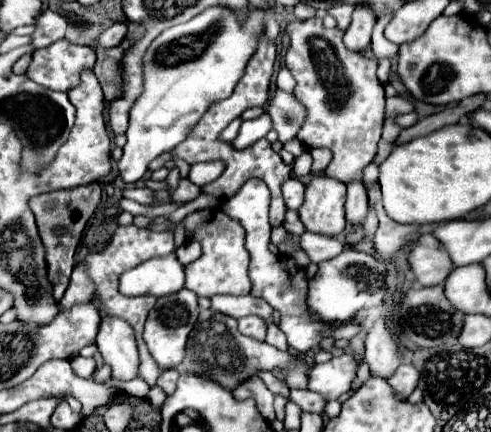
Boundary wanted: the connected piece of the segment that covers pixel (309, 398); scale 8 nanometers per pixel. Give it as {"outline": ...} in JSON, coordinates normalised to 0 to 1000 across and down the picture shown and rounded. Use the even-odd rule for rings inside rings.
{"outline":[[[591,900],[591,928],[599,928],[607,942],[631,956],[656,956],[660,951],[660,924],[656,914],[627,905],[627,900]]]}

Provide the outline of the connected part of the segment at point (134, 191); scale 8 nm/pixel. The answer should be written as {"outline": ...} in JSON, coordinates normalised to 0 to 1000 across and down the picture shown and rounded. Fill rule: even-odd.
{"outline":[[[257,433],[253,442],[248,442],[248,451],[257,456],[257,461],[269,461],[269,465],[277,465],[277,470],[289,470],[289,475],[305,475],[310,465],[314,465],[314,451],[310,451],[310,442],[301,438],[301,433]]]}

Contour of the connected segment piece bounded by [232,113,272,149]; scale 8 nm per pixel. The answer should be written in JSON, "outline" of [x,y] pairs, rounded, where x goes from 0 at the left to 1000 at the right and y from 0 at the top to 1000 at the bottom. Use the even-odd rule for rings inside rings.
{"outline":[[[534,262],[525,275],[509,275],[509,280],[497,280],[493,294],[489,294],[489,308],[485,317],[473,326],[473,336],[481,345],[501,345],[509,340],[513,331],[521,331],[525,322],[542,317],[542,308],[554,299],[554,275],[546,262]]]}

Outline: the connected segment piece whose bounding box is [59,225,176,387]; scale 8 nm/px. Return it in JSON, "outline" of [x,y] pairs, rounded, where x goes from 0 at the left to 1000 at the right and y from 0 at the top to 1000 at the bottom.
{"outline":[[[277,521],[240,525],[228,539],[224,563],[212,576],[179,586],[175,600],[151,618],[141,660],[120,699],[124,718],[143,715],[143,711],[151,711],[155,704],[179,701],[179,697],[183,701],[204,701],[204,725],[208,729],[228,729],[228,734],[244,734],[244,738],[261,743],[275,766],[281,808],[285,808],[283,870],[308,896],[318,891],[318,877],[322,877],[322,868],[330,859],[314,840],[297,794],[289,789],[289,762],[293,762],[293,743],[297,743],[305,715],[318,706],[318,688],[253,688],[253,683],[244,683],[244,674],[240,674],[240,641],[257,623],[269,623],[269,618],[277,618],[277,613],[285,613],[285,609],[293,609],[293,604],[301,604],[310,595],[346,590],[354,581],[358,581],[358,567],[354,567],[350,535],[310,535],[301,525],[285,530]]]}

